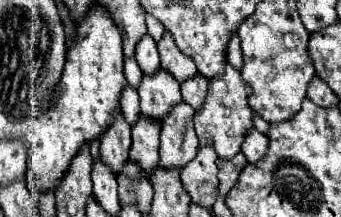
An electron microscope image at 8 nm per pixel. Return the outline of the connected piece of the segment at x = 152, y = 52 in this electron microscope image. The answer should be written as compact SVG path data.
M146 34L140 40L140 46L136 46L136 54L134 58L138 60L140 68L144 74L152 74L160 68L160 58L158 58L158 50L156 50L156 42L152 40L150 34Z

